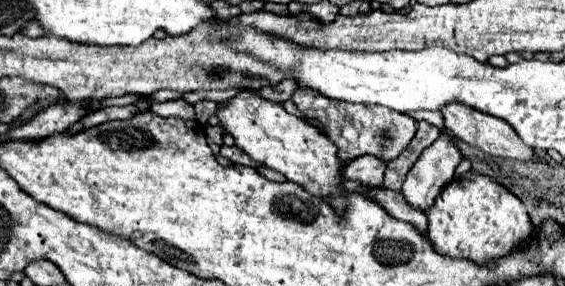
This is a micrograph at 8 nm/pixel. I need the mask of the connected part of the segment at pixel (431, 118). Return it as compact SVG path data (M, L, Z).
M420 110L408 112L407 114L414 118L417 122L424 120L440 129L444 128L444 121L441 112Z

